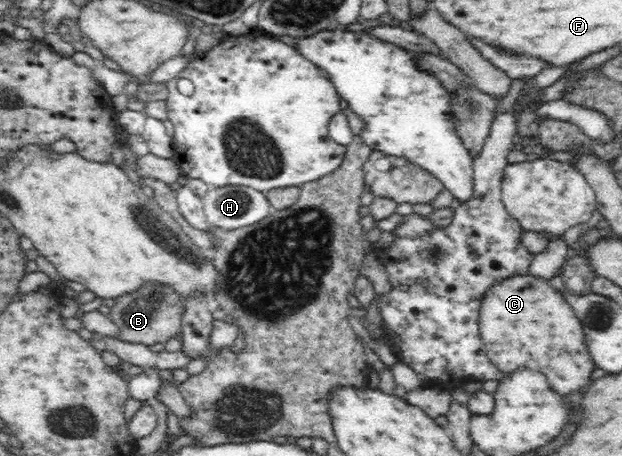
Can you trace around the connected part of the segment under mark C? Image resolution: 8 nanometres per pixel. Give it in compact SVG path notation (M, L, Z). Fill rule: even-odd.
M528 272L524 276L502 280L486 294L481 305L480 336L485 353L505 375L511 375L519 367L539 368L555 393L571 393L589 382L589 375L595 367L588 346L585 345L582 324L576 317L572 305L567 304L564 295L552 287L547 279Z

